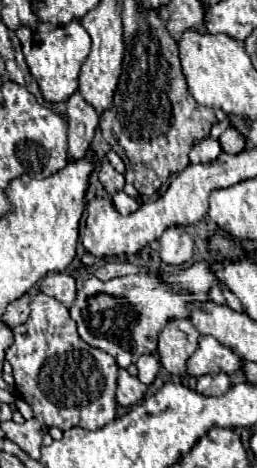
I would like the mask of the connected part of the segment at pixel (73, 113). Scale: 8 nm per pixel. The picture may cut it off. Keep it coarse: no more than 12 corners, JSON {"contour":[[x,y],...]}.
{"contour":[[76,92],[66,102],[70,160],[82,160],[98,126]]}

